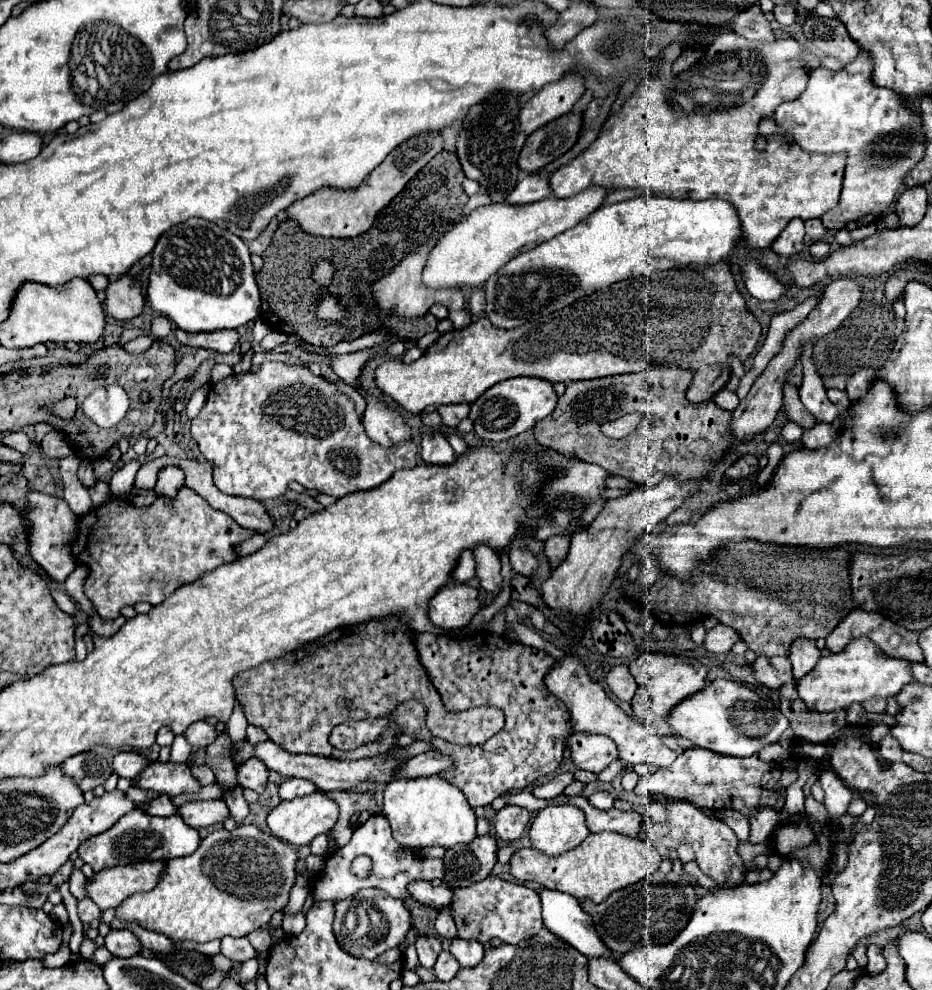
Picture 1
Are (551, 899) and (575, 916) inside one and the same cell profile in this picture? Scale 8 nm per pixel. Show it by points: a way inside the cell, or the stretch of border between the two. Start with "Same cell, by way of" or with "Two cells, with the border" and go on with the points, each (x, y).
Same cell, by way of (563, 910)

